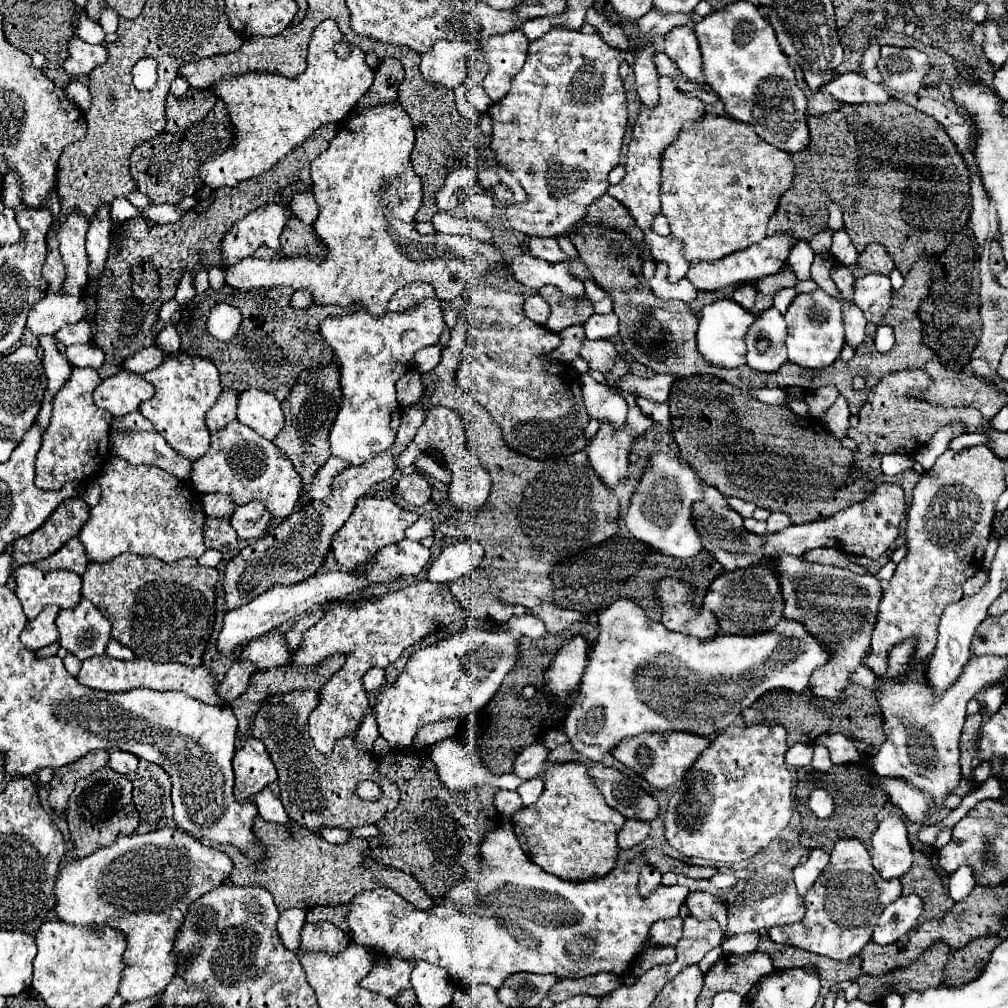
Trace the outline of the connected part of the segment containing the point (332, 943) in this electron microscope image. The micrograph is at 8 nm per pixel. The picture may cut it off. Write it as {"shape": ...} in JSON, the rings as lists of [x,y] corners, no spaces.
{"shape":[[[305,923],[303,925],[303,933],[301,933],[301,947],[307,951],[327,951],[327,953],[339,953],[349,945],[347,935],[327,923]]]}

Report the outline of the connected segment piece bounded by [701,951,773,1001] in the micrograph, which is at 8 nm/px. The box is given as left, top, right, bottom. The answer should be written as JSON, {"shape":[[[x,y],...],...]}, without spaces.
{"shape":[[[747,953],[747,955],[723,955],[705,975],[705,985],[701,997],[713,999],[719,991],[735,991],[743,997],[763,975],[773,971],[771,959],[765,953]]]}

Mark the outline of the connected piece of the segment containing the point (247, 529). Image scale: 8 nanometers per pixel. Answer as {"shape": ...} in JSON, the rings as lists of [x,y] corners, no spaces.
{"shape":[[[249,501],[247,505],[235,509],[231,525],[241,541],[251,541],[251,539],[261,539],[267,533],[271,519],[273,517],[267,513],[263,501]]]}

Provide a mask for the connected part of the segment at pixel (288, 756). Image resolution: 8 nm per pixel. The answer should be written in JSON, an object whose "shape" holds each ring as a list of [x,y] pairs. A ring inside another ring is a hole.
{"shape":[[[289,691],[267,697],[255,713],[253,737],[267,745],[267,753],[279,773],[279,793],[285,811],[293,821],[297,821],[301,827],[307,827],[309,831],[315,831],[317,827],[351,829],[357,825],[377,823],[387,811],[397,807],[397,785],[375,771],[375,755],[357,751],[355,739],[351,737],[339,739],[331,757],[323,757],[307,733],[307,717],[315,705],[315,691]],[[361,781],[377,783],[381,787],[381,797],[375,801],[359,799],[357,785]]]}

